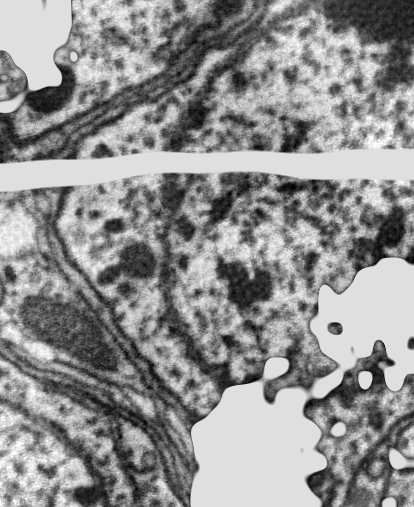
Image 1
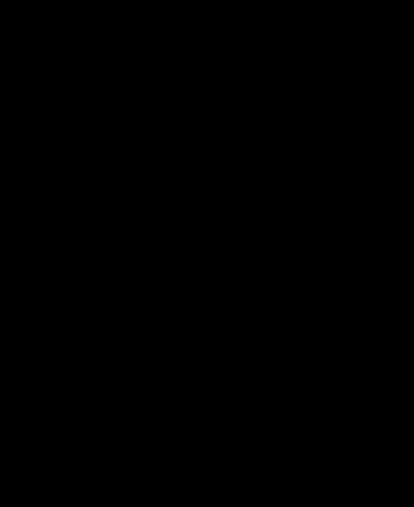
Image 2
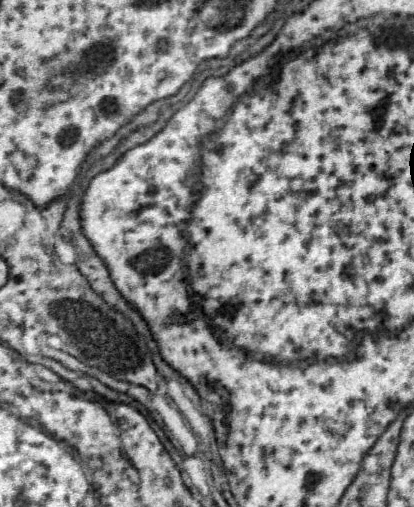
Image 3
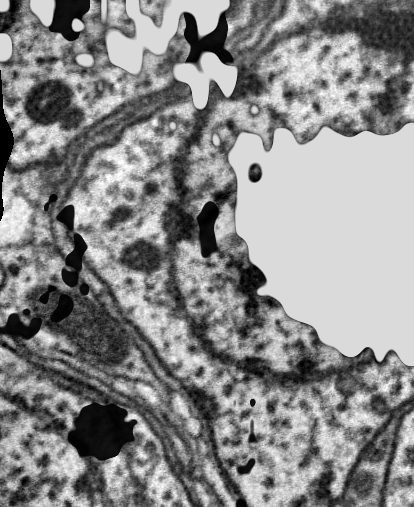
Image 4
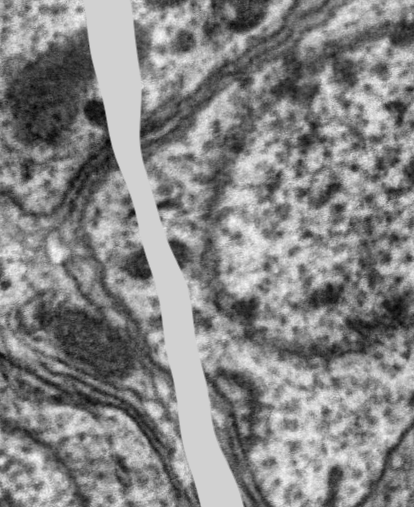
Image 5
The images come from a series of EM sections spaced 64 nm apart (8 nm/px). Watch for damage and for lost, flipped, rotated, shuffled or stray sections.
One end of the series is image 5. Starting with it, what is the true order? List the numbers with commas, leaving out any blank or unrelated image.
5, 3, 4, 1

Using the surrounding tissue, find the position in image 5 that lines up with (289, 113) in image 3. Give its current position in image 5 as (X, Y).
(308, 109)

